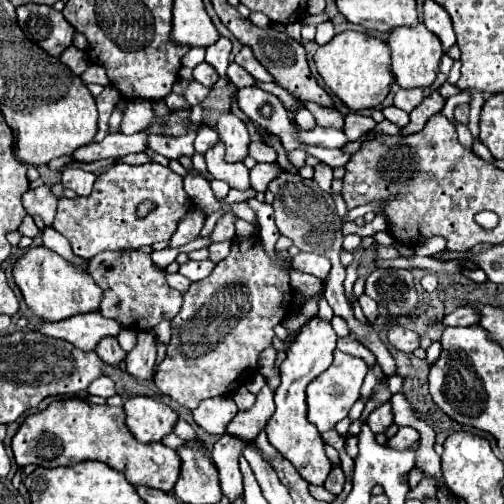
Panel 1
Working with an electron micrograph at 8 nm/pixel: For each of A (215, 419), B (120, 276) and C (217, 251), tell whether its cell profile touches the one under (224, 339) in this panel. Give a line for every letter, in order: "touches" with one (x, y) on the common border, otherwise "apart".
A: touches (210, 397)
B: touches (180, 307)
C: touches (227, 254)

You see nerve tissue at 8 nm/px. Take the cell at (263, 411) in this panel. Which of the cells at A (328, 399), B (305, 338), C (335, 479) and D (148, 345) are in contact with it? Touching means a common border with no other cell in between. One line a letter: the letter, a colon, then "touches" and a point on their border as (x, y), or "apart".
A: apart
B: touches (272, 411)
C: apart
D: apart

